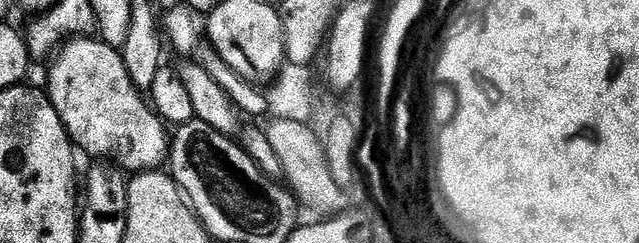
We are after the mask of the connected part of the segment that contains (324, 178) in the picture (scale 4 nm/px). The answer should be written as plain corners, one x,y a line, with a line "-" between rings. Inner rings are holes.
270,119
269,126
264,129
266,138
270,140
275,154
285,171
284,179
293,195
302,205
314,208
321,214
341,214
346,211
345,195
346,189
340,188
331,178
331,170
327,166
327,158
322,141
312,132
311,127
299,121
285,121
-
305,203
305,204
304,204

